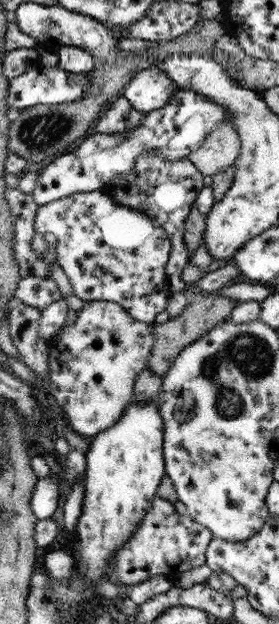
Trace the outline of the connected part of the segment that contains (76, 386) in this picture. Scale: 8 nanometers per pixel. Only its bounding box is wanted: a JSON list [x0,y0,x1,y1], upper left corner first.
[48,301,155,438]

